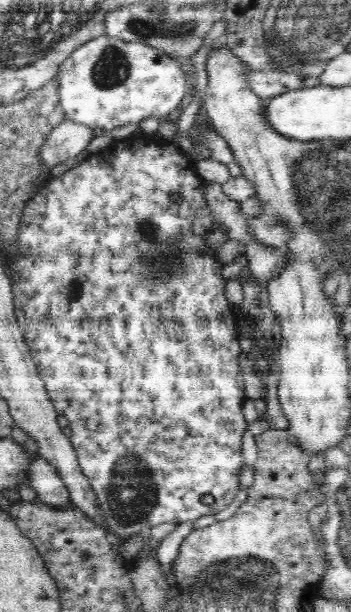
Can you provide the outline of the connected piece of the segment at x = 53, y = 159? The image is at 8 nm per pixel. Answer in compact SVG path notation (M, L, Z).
M65 118L48 134L47 142L44 143L39 159L44 166L50 166L50 169L53 169L63 161L87 150L88 144L94 137L92 127L74 123Z

